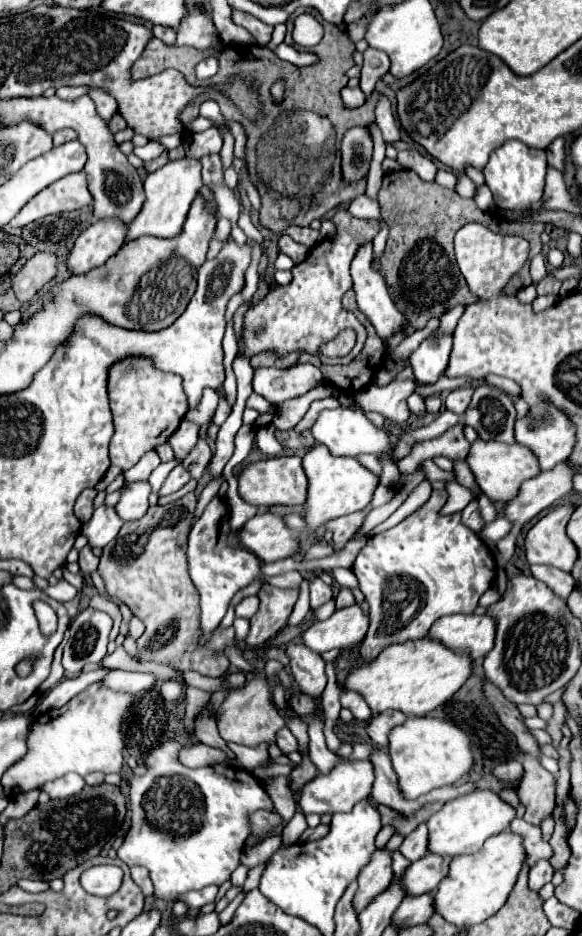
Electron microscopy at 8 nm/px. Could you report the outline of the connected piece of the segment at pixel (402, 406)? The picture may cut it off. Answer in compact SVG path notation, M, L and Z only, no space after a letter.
M394 380L386 388L370 384L354 394L354 406L362 412L378 412L390 424L404 424L410 418L406 398L414 392L412 380Z

